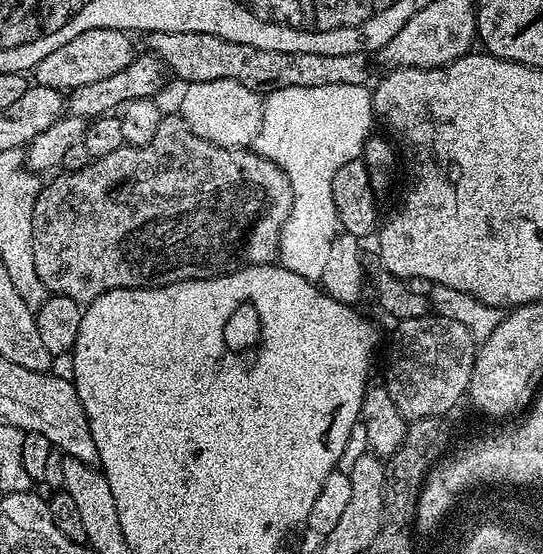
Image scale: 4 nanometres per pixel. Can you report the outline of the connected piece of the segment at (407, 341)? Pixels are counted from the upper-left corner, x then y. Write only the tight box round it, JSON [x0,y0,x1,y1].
[383,315,478,421]

